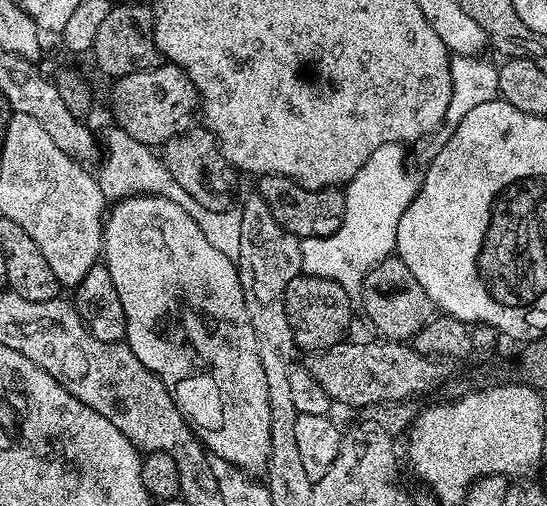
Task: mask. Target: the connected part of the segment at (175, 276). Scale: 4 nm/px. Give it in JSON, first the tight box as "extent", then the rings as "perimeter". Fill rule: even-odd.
{"extent":[102,194,270,476],"perimeter":[[[137,194],[134,198],[121,198],[116,206],[107,211],[104,220],[104,249],[102,262],[108,267],[113,284],[118,292],[118,300],[122,302],[125,313],[126,328],[125,339],[129,348],[162,380],[162,384],[172,392],[172,398],[176,407],[184,414],[188,425],[196,432],[196,437],[204,443],[209,454],[222,456],[222,460],[228,460],[238,468],[242,468],[247,474],[256,476],[267,471],[270,460],[270,396],[266,396],[266,375],[262,372],[262,360],[258,360],[258,340],[254,340],[254,324],[250,324],[250,312],[246,312],[246,300],[244,289],[240,283],[240,271],[233,259],[222,256],[210,240],[194,224],[194,220],[174,200],[166,200],[162,196],[153,194]]]}

